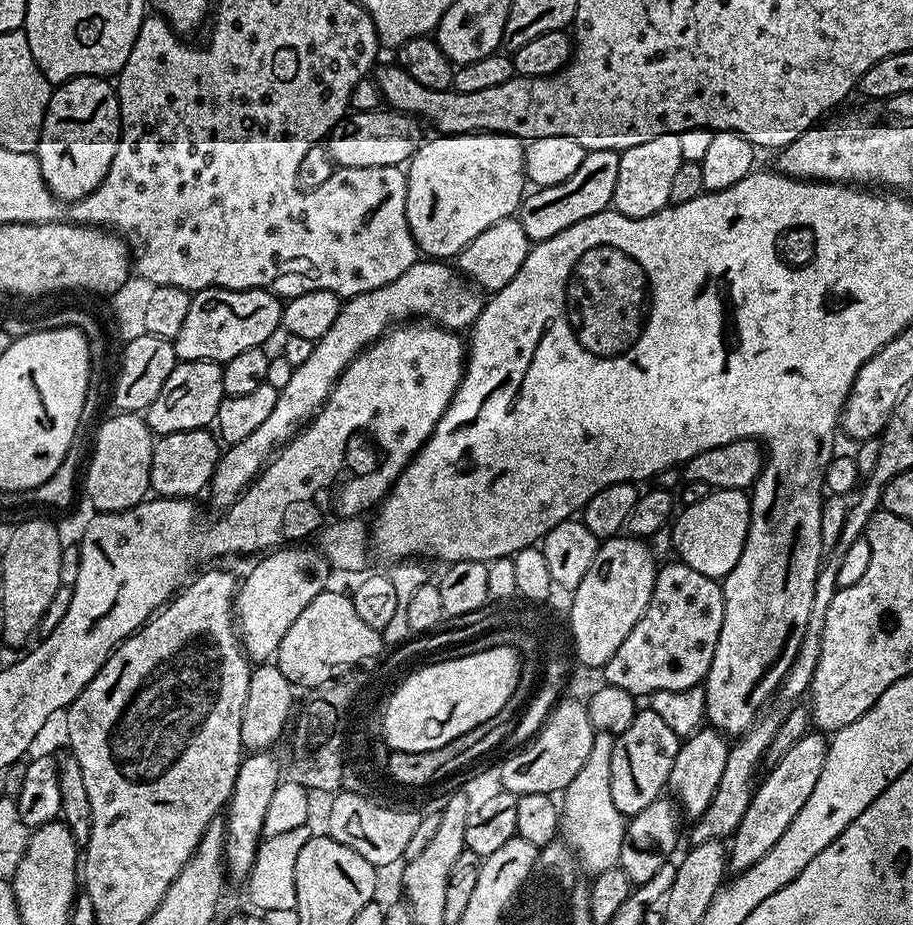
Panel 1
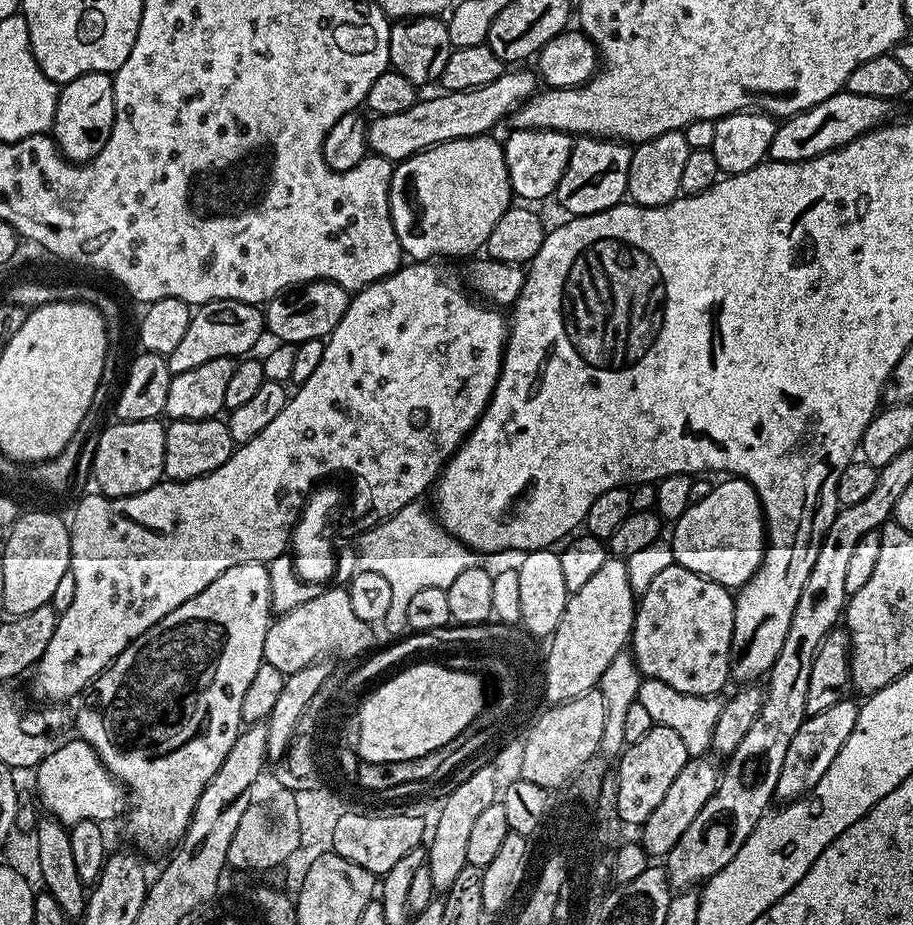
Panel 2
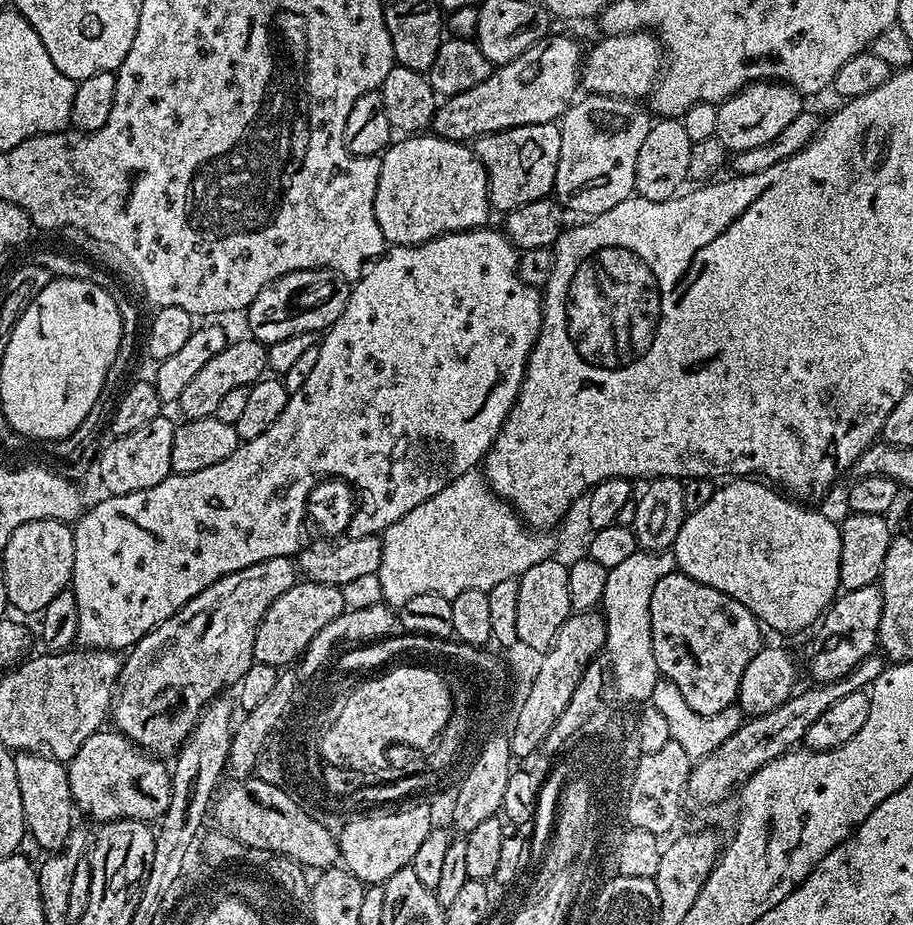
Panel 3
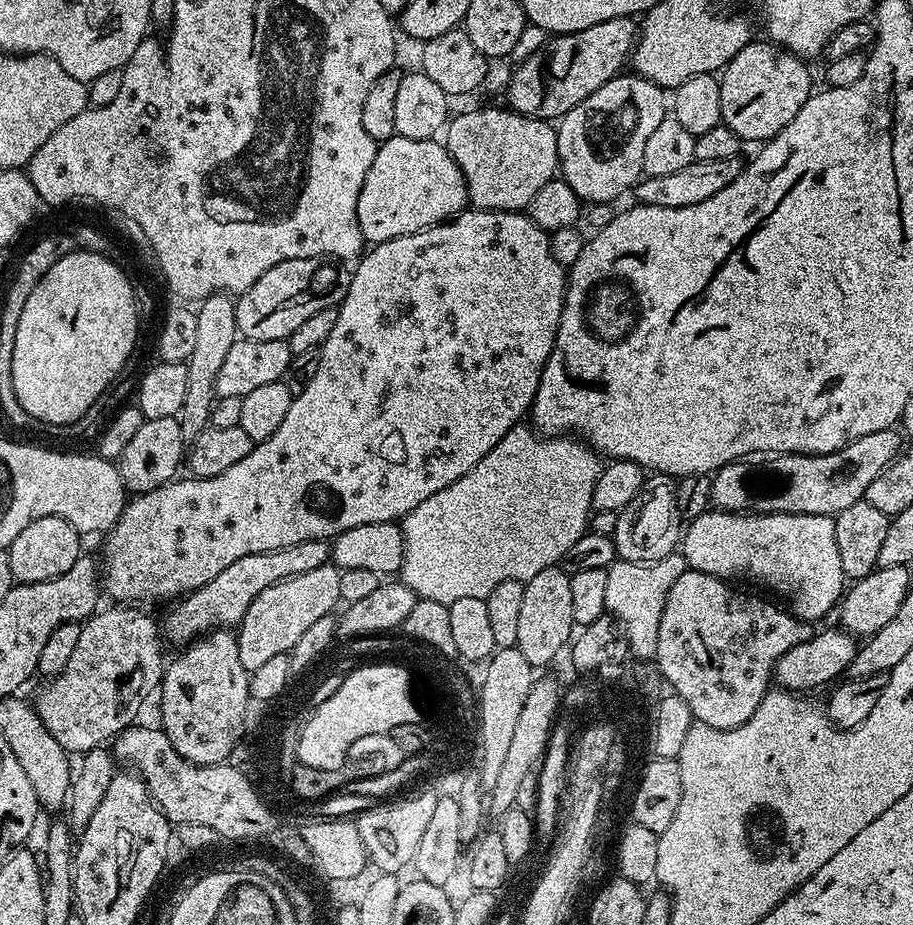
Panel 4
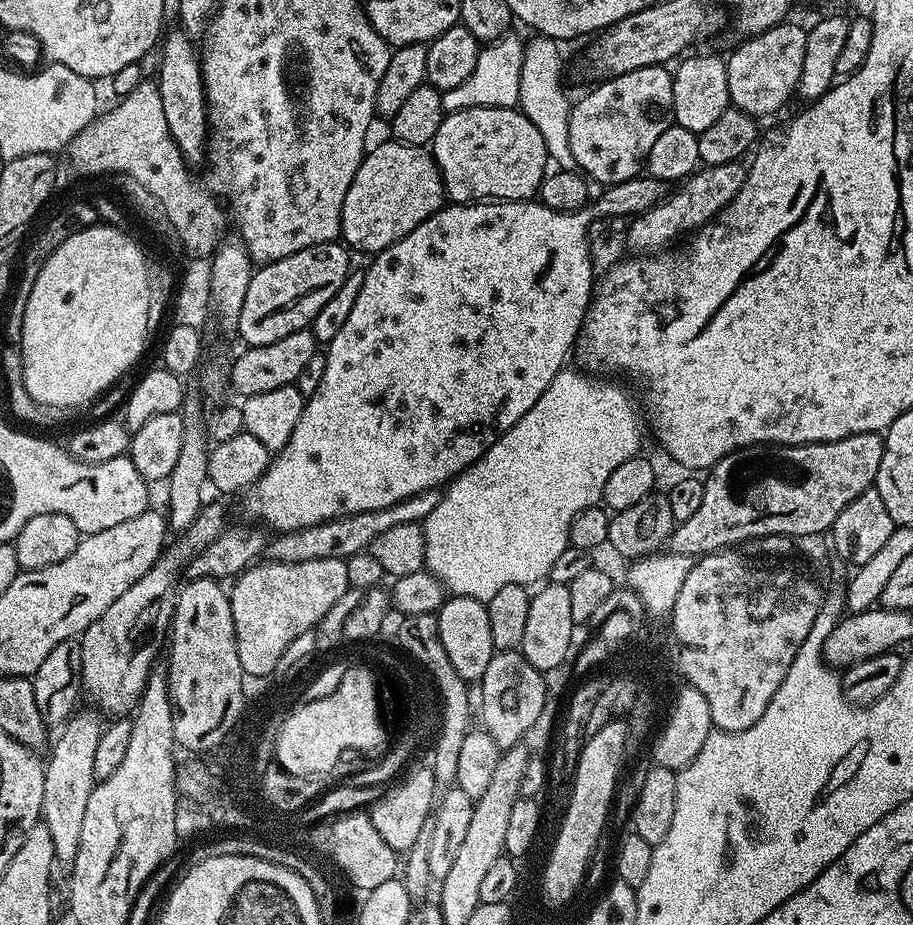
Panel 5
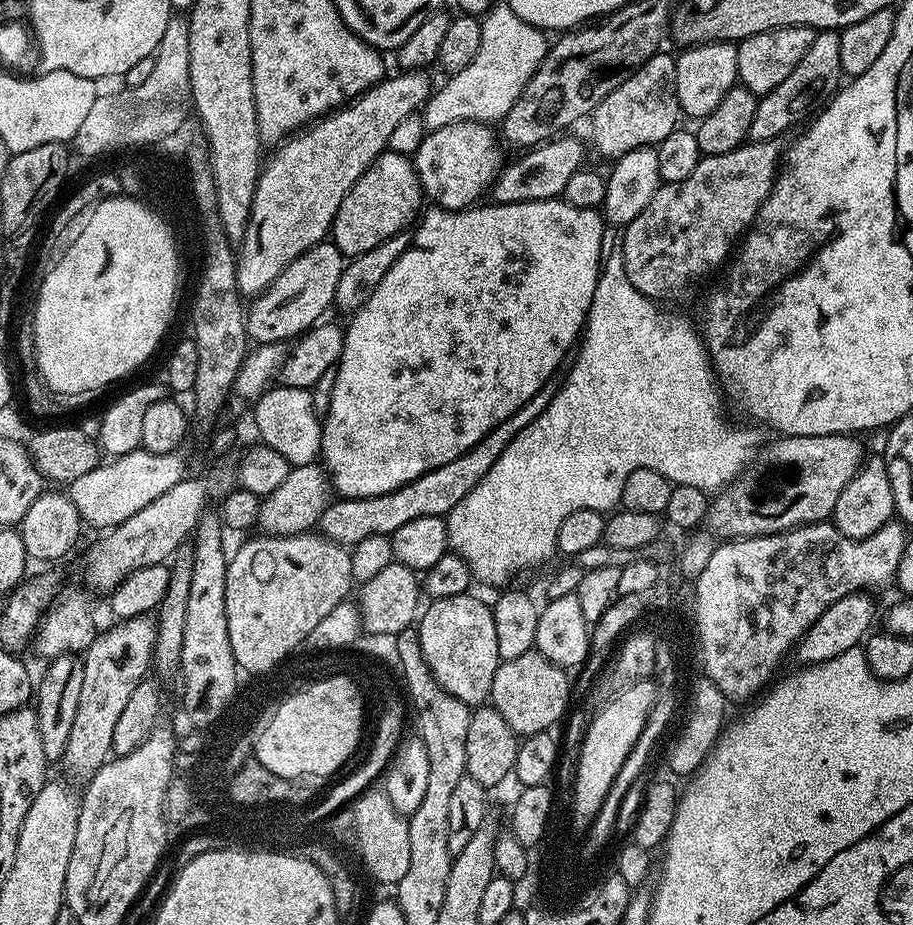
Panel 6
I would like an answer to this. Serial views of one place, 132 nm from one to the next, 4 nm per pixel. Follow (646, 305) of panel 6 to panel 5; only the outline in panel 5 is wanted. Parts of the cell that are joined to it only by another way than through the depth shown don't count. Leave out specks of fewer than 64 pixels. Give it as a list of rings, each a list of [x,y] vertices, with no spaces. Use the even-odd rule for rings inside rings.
[[[566,366],[562,369],[554,378],[554,382],[550,382],[550,386],[546,386],[546,390],[538,398],[538,402],[534,402],[534,406],[530,406],[530,410],[526,410],[526,414],[522,414],[522,418],[518,418],[518,422],[514,422],[514,426],[510,430],[506,430],[506,434],[502,434],[500,437],[488,447],[478,460],[467,468],[465,472],[460,473],[455,477],[443,489],[438,506],[434,506],[434,510],[430,510],[430,514],[426,519],[422,521],[422,527],[424,530],[424,537],[426,538],[426,558],[424,559],[424,568],[429,572],[433,572],[441,582],[444,583],[445,589],[452,596],[465,596],[466,598],[474,598],[475,600],[488,601],[490,598],[494,598],[494,594],[498,594],[498,590],[502,590],[502,586],[510,586],[511,584],[522,584],[525,586],[533,586],[532,584],[539,585],[541,581],[548,575],[550,567],[550,558],[562,554],[562,550],[566,547],[566,522],[571,520],[574,515],[574,507],[572,508],[572,500],[584,500],[580,502],[600,502],[604,499],[604,491],[606,490],[606,482],[610,479],[610,474],[614,474],[614,470],[618,470],[618,466],[622,466],[622,462],[626,462],[632,456],[637,455],[641,451],[640,449],[640,412],[636,409],[636,404],[632,401],[632,396],[623,388],[620,384],[615,384],[612,380],[599,380],[599,375],[589,374],[587,371],[579,370],[575,372],[572,366]]]

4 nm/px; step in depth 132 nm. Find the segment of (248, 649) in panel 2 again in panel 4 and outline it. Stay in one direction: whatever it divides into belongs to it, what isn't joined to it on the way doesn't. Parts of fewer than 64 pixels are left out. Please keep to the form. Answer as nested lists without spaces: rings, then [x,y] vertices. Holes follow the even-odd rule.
[[[307,540],[294,546],[286,546],[282,550],[263,552],[262,554],[246,554],[246,558],[238,558],[231,566],[226,566],[218,578],[214,578],[206,586],[188,593],[179,601],[180,604],[168,616],[166,636],[176,646],[187,646],[197,638],[213,631],[224,630],[229,626],[239,625],[240,620],[250,610],[250,602],[262,594],[270,586],[282,582],[286,578],[294,578],[298,574],[306,574],[306,570],[314,570],[318,566],[329,563],[330,544],[327,540]]]

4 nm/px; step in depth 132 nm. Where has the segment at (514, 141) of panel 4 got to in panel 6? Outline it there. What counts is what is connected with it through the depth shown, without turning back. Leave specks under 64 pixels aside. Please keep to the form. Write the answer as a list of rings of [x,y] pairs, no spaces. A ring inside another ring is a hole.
[[[461,123],[442,126],[425,135],[414,153],[416,173],[420,179],[420,190],[438,208],[458,212],[461,208],[475,205],[480,195],[491,189],[502,171],[498,136],[487,123]]]

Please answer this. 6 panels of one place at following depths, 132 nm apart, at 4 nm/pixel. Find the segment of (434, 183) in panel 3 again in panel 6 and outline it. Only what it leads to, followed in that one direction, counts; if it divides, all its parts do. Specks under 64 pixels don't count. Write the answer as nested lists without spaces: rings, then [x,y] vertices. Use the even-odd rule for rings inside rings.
[[[386,150],[346,194],[332,223],[331,243],[345,258],[366,254],[378,242],[386,242],[386,238],[405,231],[421,211],[420,200],[422,193],[415,163],[407,156]]]

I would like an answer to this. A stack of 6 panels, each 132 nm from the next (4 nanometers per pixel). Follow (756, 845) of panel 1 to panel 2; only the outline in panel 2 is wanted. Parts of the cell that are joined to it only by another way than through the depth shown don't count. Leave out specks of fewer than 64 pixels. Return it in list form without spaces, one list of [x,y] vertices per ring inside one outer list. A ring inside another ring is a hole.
[[[845,698],[830,706],[830,710],[822,710],[822,714],[805,716],[802,726],[798,726],[798,734],[790,738],[786,759],[782,761],[782,774],[778,774],[775,794],[777,801],[799,800],[801,796],[807,796],[815,784],[822,782],[822,774],[830,770],[830,762],[838,758],[838,750],[842,750],[846,738],[850,738],[850,730],[854,730],[857,711],[857,701]]]

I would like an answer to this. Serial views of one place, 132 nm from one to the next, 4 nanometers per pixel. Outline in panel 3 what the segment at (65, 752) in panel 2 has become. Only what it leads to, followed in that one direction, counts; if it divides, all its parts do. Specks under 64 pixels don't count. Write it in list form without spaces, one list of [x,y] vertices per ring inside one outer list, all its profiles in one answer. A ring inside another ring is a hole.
[[[101,730],[90,734],[86,742],[74,754],[74,758],[67,761],[66,767],[70,778],[70,794],[72,803],[88,816],[93,816],[99,822],[109,820],[142,820],[145,822],[159,821],[166,806],[170,802],[172,793],[172,777],[170,768],[163,764],[163,759],[157,758],[153,753],[143,749],[128,736],[115,730]]]

